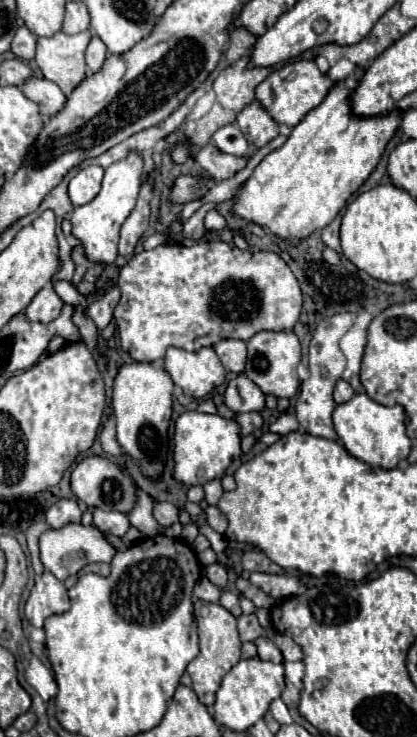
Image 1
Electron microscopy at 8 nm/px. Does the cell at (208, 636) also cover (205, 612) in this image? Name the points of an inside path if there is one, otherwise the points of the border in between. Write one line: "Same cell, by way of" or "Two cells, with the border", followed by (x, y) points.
Same cell, by way of (201, 624)

